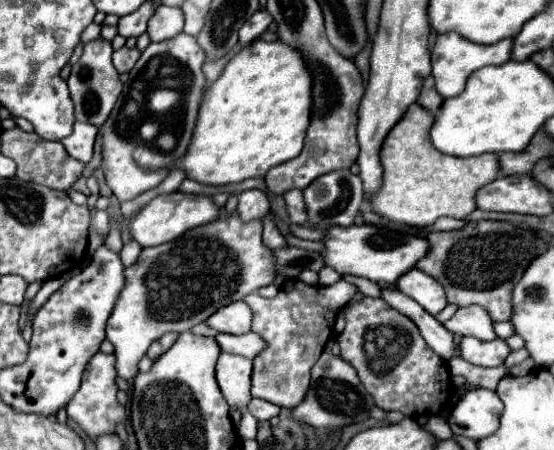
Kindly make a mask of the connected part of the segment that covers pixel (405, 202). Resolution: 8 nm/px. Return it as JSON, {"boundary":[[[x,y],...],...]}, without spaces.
{"boundary":[[[419,104],[409,106],[407,114],[399,120],[399,124],[393,128],[393,132],[385,138],[383,148],[381,148],[381,164],[383,164],[383,186],[377,194],[369,196],[369,204],[377,214],[383,218],[397,222],[397,224],[407,224],[407,226],[431,226],[437,218],[441,216],[451,216],[451,218],[465,218],[469,216],[477,204],[475,204],[475,194],[481,186],[489,184],[491,180],[497,178],[499,174],[499,162],[497,154],[481,154],[473,158],[457,158],[443,154],[435,150],[429,138],[429,130],[433,126],[433,116],[421,108]]]}

